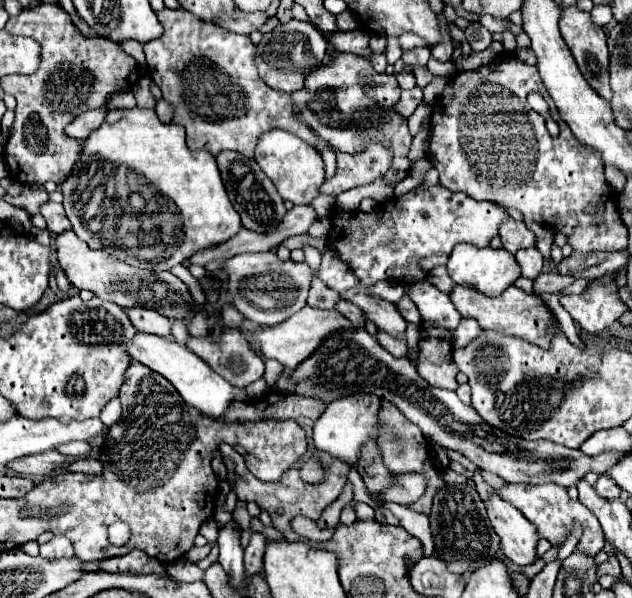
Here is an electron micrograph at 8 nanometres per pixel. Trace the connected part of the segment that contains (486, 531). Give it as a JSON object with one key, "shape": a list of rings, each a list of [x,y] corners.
{"shape":[[[446,484],[434,496],[432,512],[430,512],[430,530],[436,548],[436,556],[444,562],[468,562],[474,568],[484,566],[486,562],[500,556],[500,538],[492,530],[486,508],[476,490],[468,488],[466,484]]]}

